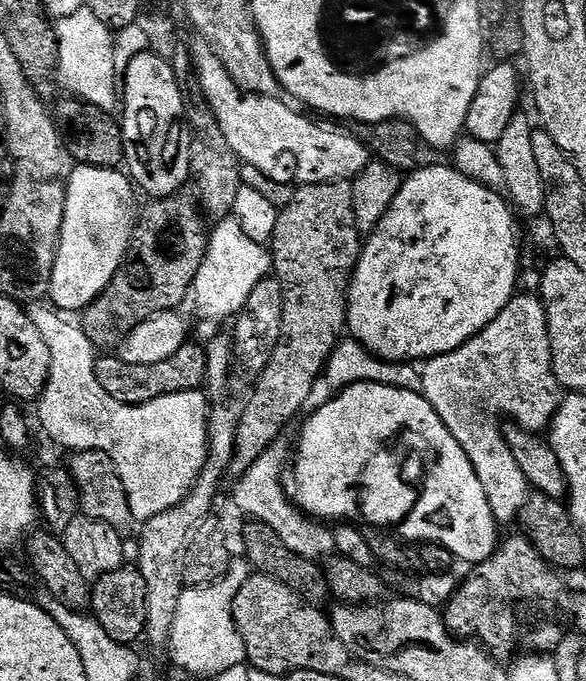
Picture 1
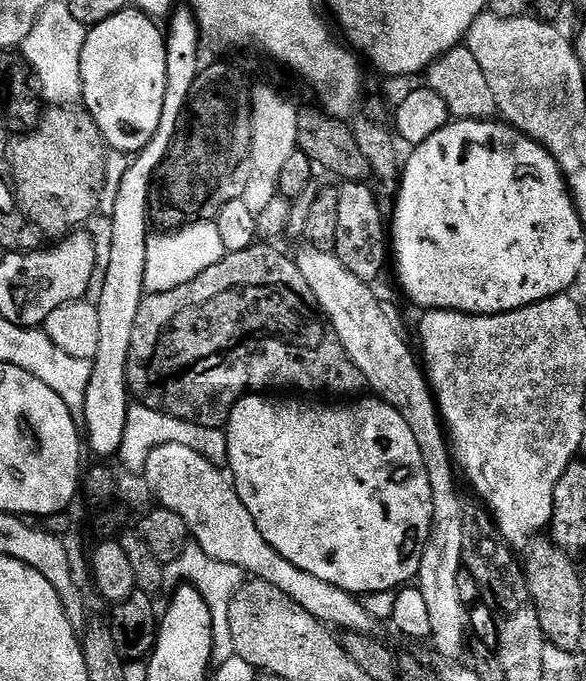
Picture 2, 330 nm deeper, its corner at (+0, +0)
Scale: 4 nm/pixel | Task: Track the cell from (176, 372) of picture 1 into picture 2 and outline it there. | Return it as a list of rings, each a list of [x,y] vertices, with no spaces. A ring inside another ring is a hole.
[[[261,242],[252,243],[248,249],[238,250],[237,252],[229,252],[223,256],[218,262],[214,262],[214,266],[210,266],[210,270],[202,270],[202,274],[198,274],[198,278],[194,278],[190,282],[186,282],[182,286],[178,286],[174,290],[166,290],[165,292],[154,292],[145,295],[142,306],[138,306],[138,318],[134,322],[134,338],[130,338],[130,354],[128,355],[128,390],[134,397],[135,403],[143,404],[152,412],[160,412],[166,418],[172,416],[176,420],[185,420],[188,424],[197,424],[200,428],[220,428],[223,429],[228,423],[228,415],[232,412],[232,407],[238,403],[243,396],[249,394],[264,394],[269,390],[267,388],[288,388],[293,384],[296,388],[301,388],[304,392],[329,392],[332,396],[344,396],[340,398],[352,398],[357,394],[355,392],[365,391],[368,383],[363,374],[358,370],[358,366],[354,366],[354,362],[350,358],[350,354],[346,354],[346,350],[342,346],[342,342],[338,338],[338,334],[334,334],[334,326],[324,317],[324,311],[318,306],[318,298],[314,298],[314,290],[310,290],[310,286],[306,286],[306,278],[302,278],[302,270],[298,270],[295,259],[291,255],[283,256],[276,248],[271,248],[268,244]]]

